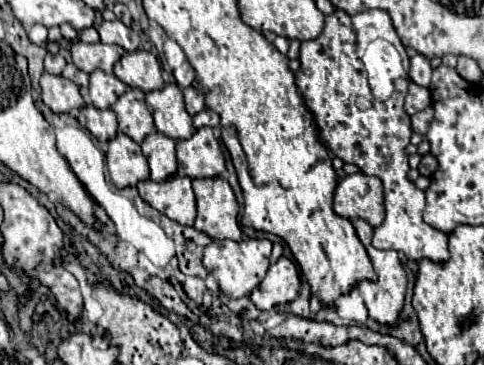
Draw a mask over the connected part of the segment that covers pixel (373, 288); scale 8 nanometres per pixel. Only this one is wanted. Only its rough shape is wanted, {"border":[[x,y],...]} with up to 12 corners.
{"border":[[354,219],[378,281],[360,281],[368,315],[394,323],[404,305],[406,271],[394,249],[370,245],[372,227]]}

